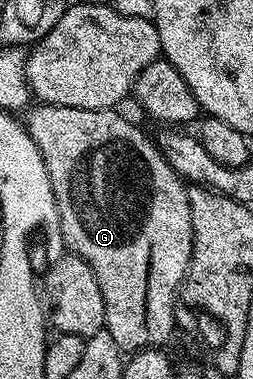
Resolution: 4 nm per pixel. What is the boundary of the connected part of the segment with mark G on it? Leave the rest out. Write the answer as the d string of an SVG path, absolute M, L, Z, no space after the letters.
M51 103L35 105L26 112L25 126L29 137L37 145L41 157L45 161L45 169L49 173L49 181L53 185L53 197L57 201L59 224L63 234L63 246L70 254L79 255L93 269L93 277L97 277L97 286L101 289L101 297L105 301L105 330L117 341L124 353L159 349L163 342L176 330L175 305L179 288L187 277L187 267L191 263L193 249L193 221L189 213L189 197L184 180L167 163L156 140L150 139L139 127L134 127L118 110L98 111L97 109L73 109L72 107L55 107Z

